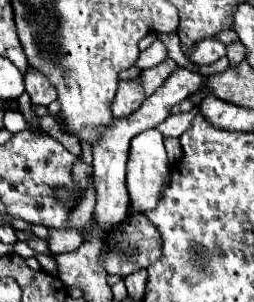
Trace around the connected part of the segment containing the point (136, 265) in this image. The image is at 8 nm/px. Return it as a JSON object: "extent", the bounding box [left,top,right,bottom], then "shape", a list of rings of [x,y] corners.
{"extent":[104,216,162,276],"shape":[[[136,216],[120,224],[104,242],[104,268],[108,274],[128,276],[152,266],[162,254],[162,238],[146,216]]]}

